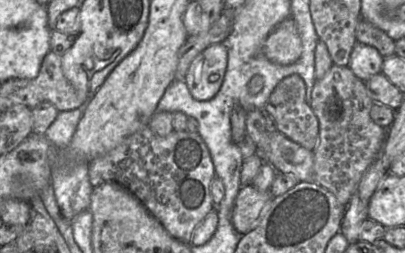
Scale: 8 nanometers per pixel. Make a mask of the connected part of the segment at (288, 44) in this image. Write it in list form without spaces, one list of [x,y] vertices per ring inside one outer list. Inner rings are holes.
[[[292,16],[280,22],[268,35],[261,53],[279,65],[295,63],[302,54],[302,42]]]

